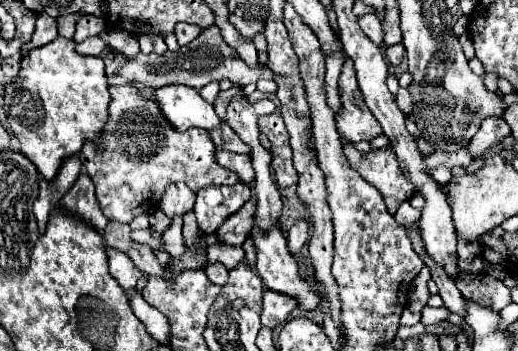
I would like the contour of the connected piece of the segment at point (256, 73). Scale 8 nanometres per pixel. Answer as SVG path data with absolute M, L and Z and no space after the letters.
M214 23L206 29L202 29L202 33L190 43L180 47L176 53L168 51L164 55L144 55L138 53L136 59L126 59L126 55L118 53L118 51L104 51L100 53L100 57L106 63L106 75L108 75L108 83L128 83L128 81L138 81L144 87L164 87L164 85L188 85L194 89L200 89L204 85L208 85L210 81L222 81L222 79L230 79L234 85L248 85L248 83L256 83L258 79L276 79L276 73L264 65L264 67L248 67L242 57L228 47L228 43L224 41L220 27Z

